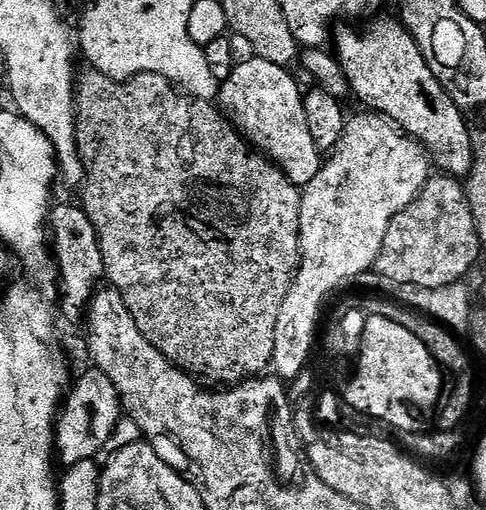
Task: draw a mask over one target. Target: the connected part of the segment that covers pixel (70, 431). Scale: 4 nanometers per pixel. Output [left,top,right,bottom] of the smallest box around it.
[58,377,122,467]

